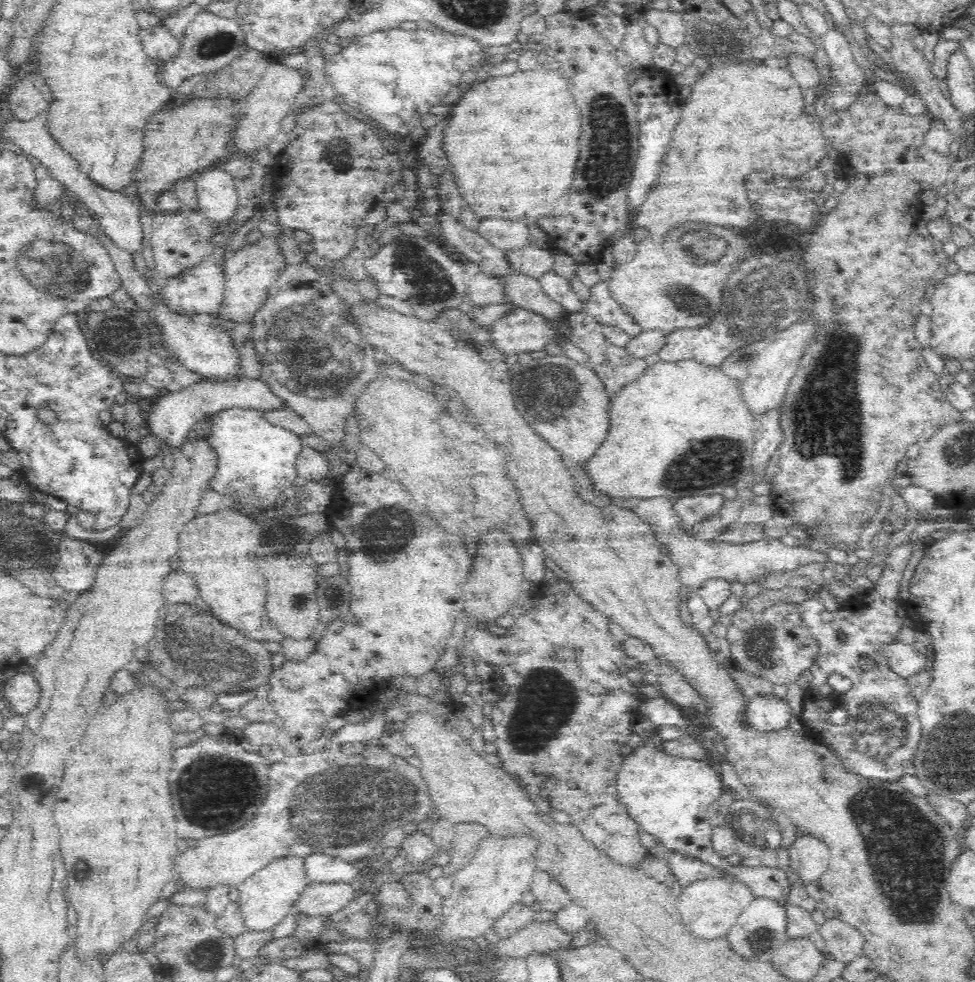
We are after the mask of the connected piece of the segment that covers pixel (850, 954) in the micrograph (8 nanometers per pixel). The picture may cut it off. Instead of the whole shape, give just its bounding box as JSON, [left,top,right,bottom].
[818,918,865,964]

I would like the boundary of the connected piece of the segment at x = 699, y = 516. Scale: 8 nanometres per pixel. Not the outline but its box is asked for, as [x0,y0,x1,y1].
[674,493,724,530]

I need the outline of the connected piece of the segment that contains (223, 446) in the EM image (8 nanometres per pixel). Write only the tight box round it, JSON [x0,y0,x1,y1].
[209,407,305,506]

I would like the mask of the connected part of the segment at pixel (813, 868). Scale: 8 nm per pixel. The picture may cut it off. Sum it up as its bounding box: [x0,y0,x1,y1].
[789,834,830,884]

